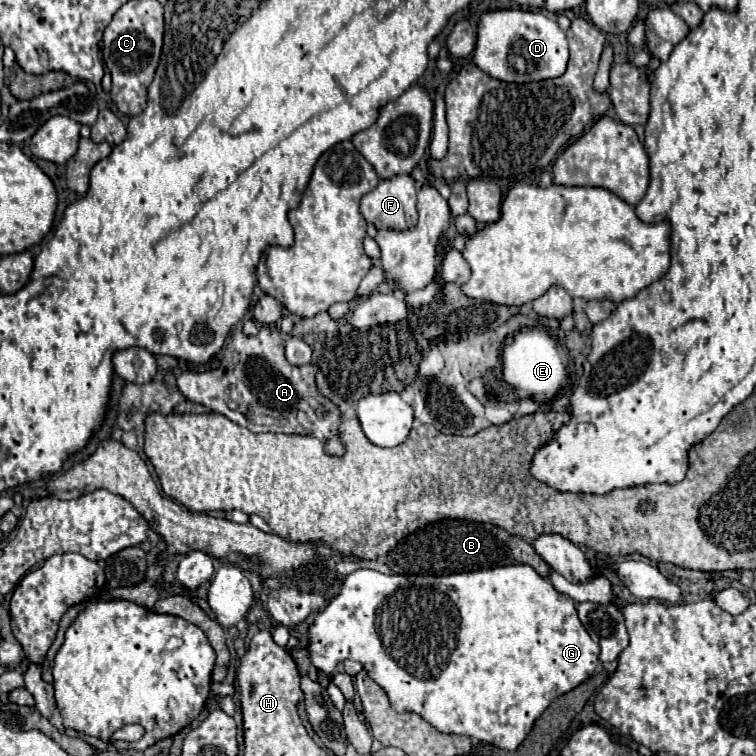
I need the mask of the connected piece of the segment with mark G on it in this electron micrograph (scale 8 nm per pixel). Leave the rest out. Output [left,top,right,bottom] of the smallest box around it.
[308,564,600,748]

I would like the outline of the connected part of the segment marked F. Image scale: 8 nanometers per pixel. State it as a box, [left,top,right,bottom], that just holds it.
[360,174,416,228]

